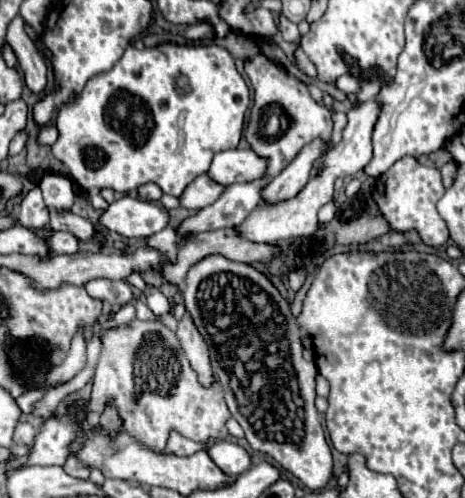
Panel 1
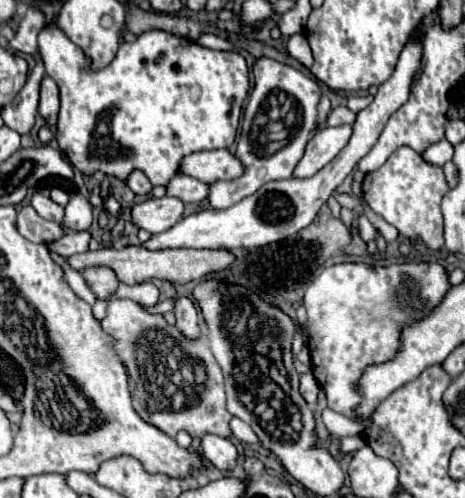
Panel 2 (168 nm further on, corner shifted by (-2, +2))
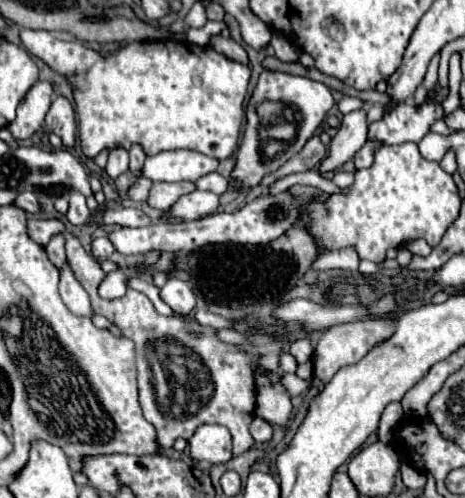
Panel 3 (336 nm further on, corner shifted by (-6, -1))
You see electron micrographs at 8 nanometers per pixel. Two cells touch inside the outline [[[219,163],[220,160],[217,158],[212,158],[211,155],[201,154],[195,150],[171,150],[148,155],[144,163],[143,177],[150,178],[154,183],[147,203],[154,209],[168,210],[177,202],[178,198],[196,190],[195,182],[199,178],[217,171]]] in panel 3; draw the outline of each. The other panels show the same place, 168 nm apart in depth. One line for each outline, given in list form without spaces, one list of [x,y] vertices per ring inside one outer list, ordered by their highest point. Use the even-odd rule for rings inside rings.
[[[171,150],[146,157],[143,177],[156,182],[197,182],[217,171],[220,160],[195,150]]]
[[[191,181],[156,182],[153,183],[147,203],[157,210],[165,211],[177,202],[178,198],[196,190],[195,183]]]

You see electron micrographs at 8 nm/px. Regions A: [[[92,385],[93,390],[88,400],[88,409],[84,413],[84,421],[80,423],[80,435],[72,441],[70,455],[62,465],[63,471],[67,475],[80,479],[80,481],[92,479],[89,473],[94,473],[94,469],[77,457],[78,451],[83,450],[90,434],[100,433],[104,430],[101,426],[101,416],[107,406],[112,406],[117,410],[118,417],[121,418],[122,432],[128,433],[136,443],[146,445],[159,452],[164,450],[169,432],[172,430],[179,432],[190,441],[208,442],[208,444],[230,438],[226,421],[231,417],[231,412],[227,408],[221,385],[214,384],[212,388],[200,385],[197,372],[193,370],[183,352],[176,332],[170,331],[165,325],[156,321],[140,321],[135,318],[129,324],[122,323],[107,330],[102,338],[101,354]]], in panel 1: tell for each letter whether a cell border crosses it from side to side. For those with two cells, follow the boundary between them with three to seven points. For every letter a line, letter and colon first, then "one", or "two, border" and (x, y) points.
A: one

